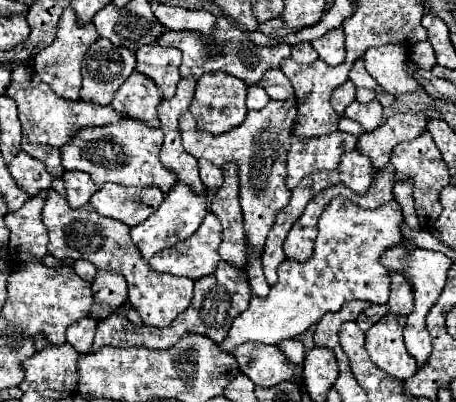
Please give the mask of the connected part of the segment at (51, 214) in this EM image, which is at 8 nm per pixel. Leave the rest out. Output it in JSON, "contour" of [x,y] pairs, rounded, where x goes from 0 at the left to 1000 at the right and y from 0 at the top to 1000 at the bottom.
{"contour":[[[99,470],[103,495],[94,510],[94,555],[107,570],[107,629],[125,644],[191,644],[213,669],[235,669],[265,679],[283,709],[283,749],[296,774],[309,784],[318,808],[366,813],[393,779],[401,779],[423,739],[423,694],[379,689],[366,679],[344,679],[309,639],[305,619],[292,609],[283,565],[257,545],[217,535],[200,510],[178,520],[156,520],[147,495],[134,490],[121,470]]]}

